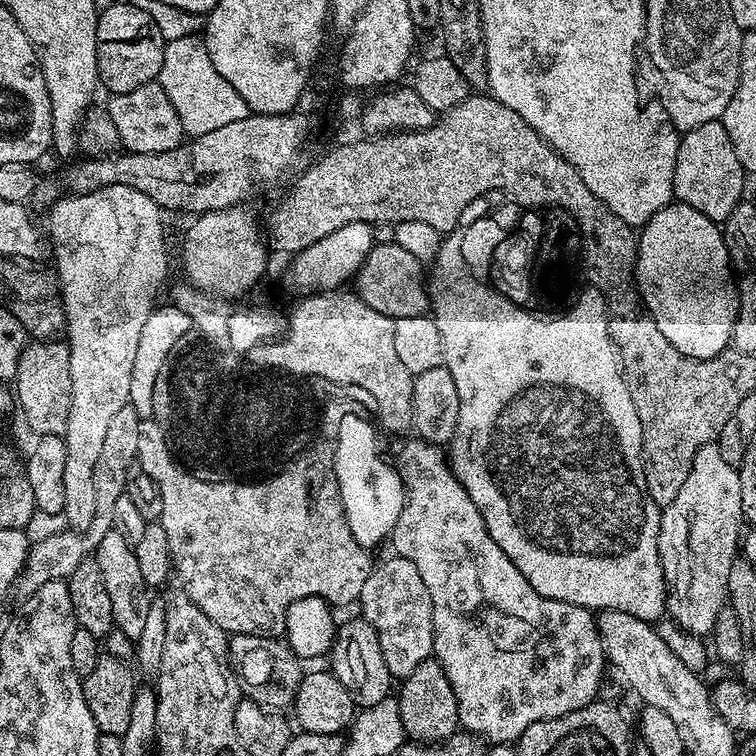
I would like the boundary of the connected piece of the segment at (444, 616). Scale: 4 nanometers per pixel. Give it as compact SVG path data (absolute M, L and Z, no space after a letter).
M423 438L411 439L405 442L400 457L394 460L394 467L404 483L404 505L402 514L398 514L398 522L392 531L390 544L396 547L394 552L397 557L409 559L418 568L422 582L426 582L426 590L430 590L432 621L434 622L432 650L435 660L442 666L442 670L446 670L446 678L450 678L450 686L454 690L456 699L459 727L489 745L512 744L519 740L520 735L527 728L534 726L534 722L565 716L574 710L586 707L587 704L591 704L597 699L596 691L600 688L600 679L604 676L604 668L606 669L604 643L600 637L598 620L589 609L538 594L538 590L534 590L534 586L530 586L530 582L524 577L522 570L518 570L518 566L514 566L514 562L510 562L510 558L506 558L502 546L498 546L498 542L494 542L494 538L490 538L490 534L486 530L486 522L482 518L478 506L470 498L470 494L466 494L459 478L452 473L452 465L445 449L441 445L432 444Z

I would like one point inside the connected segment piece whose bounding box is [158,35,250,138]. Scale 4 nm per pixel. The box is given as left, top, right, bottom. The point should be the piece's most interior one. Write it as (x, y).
(204, 101)

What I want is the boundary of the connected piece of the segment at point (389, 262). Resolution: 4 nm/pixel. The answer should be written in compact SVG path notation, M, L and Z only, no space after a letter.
M394 242L373 243L360 271L354 277L355 295L380 314L386 314L393 320L423 316L430 308L430 288L428 292L424 285L424 268L425 265L418 258L414 258L414 254L402 250L402 246Z

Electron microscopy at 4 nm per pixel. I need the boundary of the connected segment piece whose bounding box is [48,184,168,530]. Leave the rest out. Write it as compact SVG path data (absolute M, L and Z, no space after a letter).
M113 184L110 188L100 188L97 192L81 192L68 194L65 200L60 200L52 208L48 216L48 228L52 231L52 244L56 247L56 265L54 271L58 277L58 291L64 300L64 315L66 317L66 343L70 354L70 414L64 431L66 442L66 506L63 519L68 519L73 529L91 529L92 519L96 517L96 467L98 453L102 450L102 442L106 439L106 429L110 421L122 406L129 404L130 370L134 370L134 354L138 354L138 338L142 338L142 326L146 326L146 318L157 307L156 295L160 292L160 283L168 276L168 248L164 245L164 224L160 221L162 209L150 197L142 194L142 190L127 188L121 184Z

